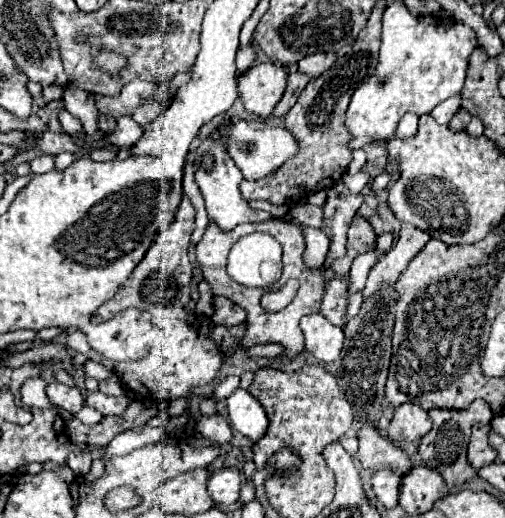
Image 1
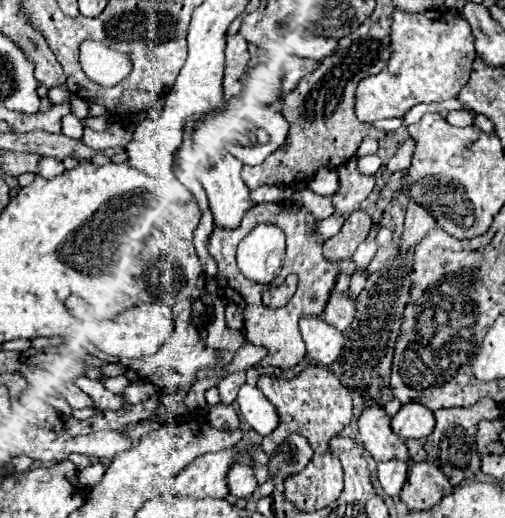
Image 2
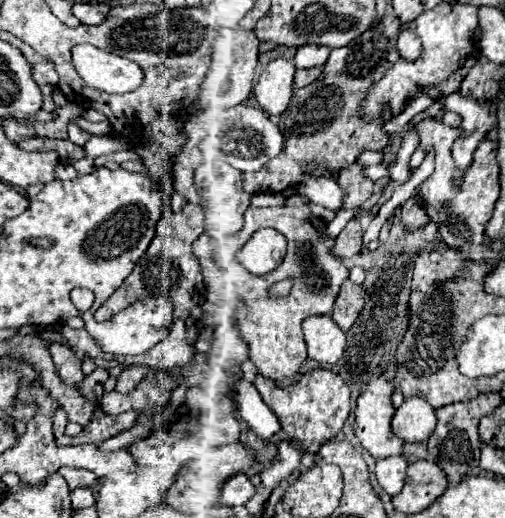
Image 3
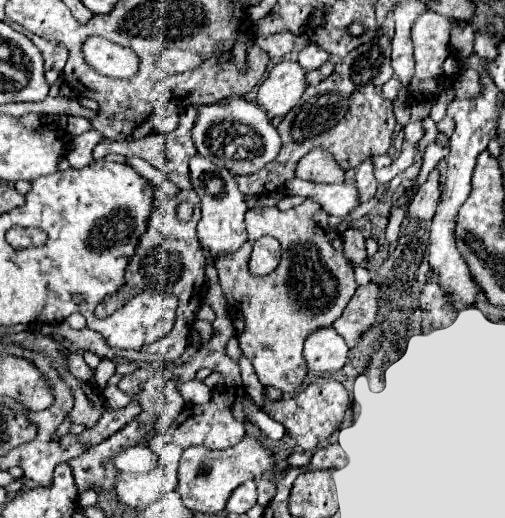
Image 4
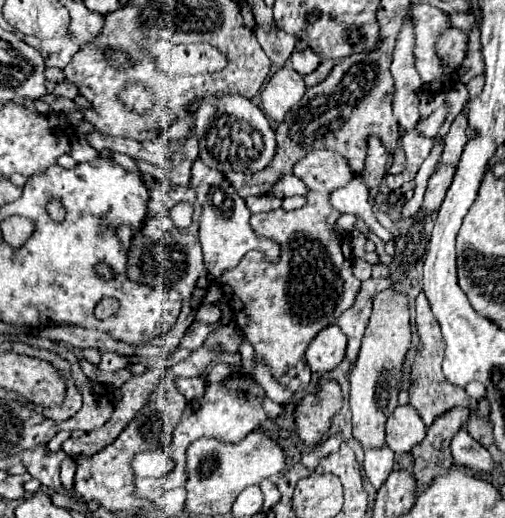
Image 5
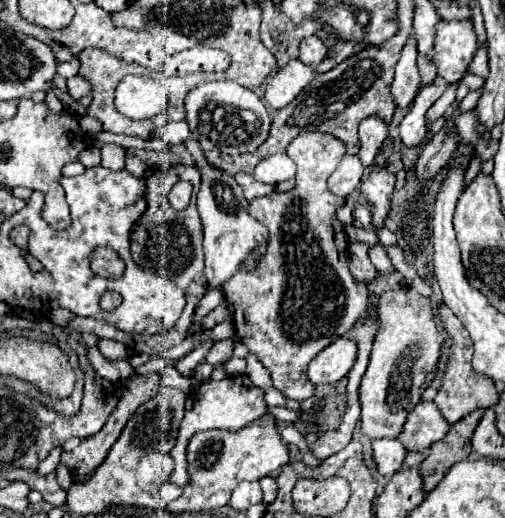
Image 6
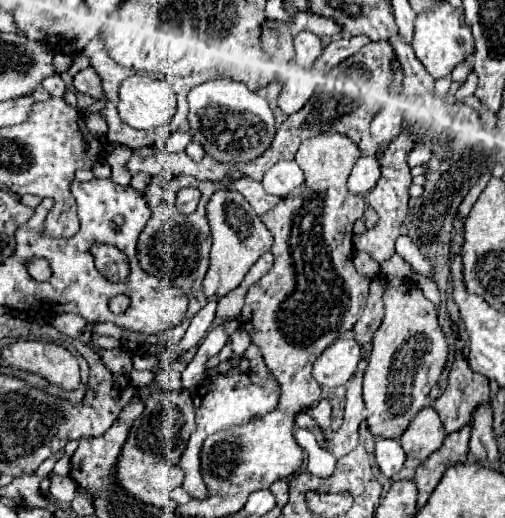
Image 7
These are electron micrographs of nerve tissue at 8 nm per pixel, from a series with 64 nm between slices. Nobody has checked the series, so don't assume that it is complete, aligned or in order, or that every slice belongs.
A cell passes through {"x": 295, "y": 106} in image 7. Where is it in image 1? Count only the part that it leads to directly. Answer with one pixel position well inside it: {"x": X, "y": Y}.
{"x": 260, "y": 89}

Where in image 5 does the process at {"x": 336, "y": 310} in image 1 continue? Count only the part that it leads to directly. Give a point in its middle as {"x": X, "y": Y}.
{"x": 355, "y": 322}

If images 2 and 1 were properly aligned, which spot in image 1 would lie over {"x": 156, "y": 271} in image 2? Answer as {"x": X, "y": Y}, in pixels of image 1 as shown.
{"x": 150, "y": 274}

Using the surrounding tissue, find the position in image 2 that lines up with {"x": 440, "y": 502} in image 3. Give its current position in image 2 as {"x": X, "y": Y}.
{"x": 438, "y": 503}

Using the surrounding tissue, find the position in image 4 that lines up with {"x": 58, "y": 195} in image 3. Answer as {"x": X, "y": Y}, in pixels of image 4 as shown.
{"x": 48, "y": 186}

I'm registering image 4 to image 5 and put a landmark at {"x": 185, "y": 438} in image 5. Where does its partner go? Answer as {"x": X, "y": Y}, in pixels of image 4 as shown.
{"x": 182, "y": 438}

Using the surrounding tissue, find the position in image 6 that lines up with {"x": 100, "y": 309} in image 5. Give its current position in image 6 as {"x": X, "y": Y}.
{"x": 102, "y": 302}

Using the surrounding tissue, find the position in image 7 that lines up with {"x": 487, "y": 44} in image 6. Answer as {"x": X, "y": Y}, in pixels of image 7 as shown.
{"x": 469, "y": 42}

